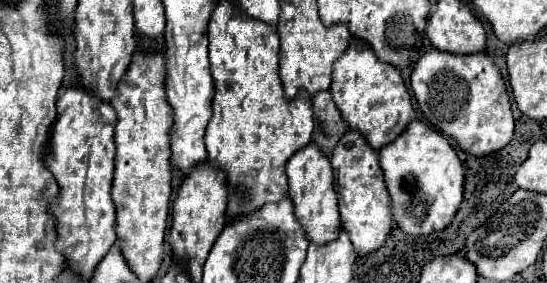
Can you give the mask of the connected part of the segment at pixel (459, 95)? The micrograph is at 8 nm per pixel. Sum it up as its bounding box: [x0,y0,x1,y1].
[410,48,514,156]

